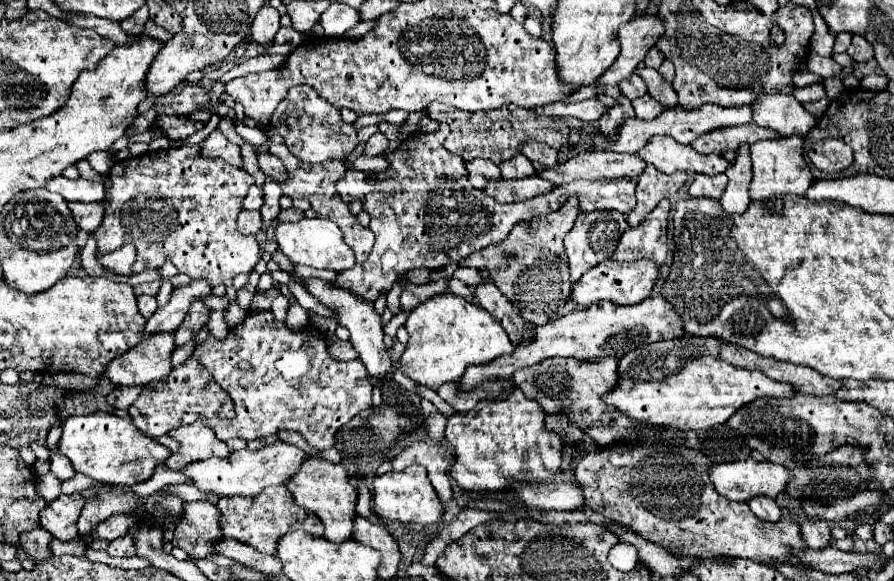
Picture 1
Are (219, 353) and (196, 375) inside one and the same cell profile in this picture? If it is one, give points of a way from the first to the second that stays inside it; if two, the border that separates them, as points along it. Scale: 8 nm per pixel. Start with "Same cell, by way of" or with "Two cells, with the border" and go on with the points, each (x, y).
Two cells, with the border (194, 357), (209, 370), (213, 375), (214, 381), (218, 382), (218, 385), (225, 392), (229, 393), (229, 396), (233, 399), (236, 413)

